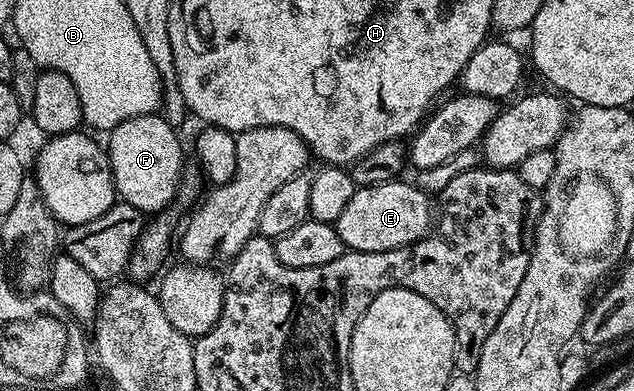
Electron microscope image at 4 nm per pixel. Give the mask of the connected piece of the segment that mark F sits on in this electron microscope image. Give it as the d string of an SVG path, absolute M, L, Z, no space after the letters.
M144 113L138 117L128 117L108 130L109 166L113 176L113 188L122 202L137 208L141 214L157 215L173 201L177 185L183 181L181 165L181 141L178 130L173 129L161 115Z

